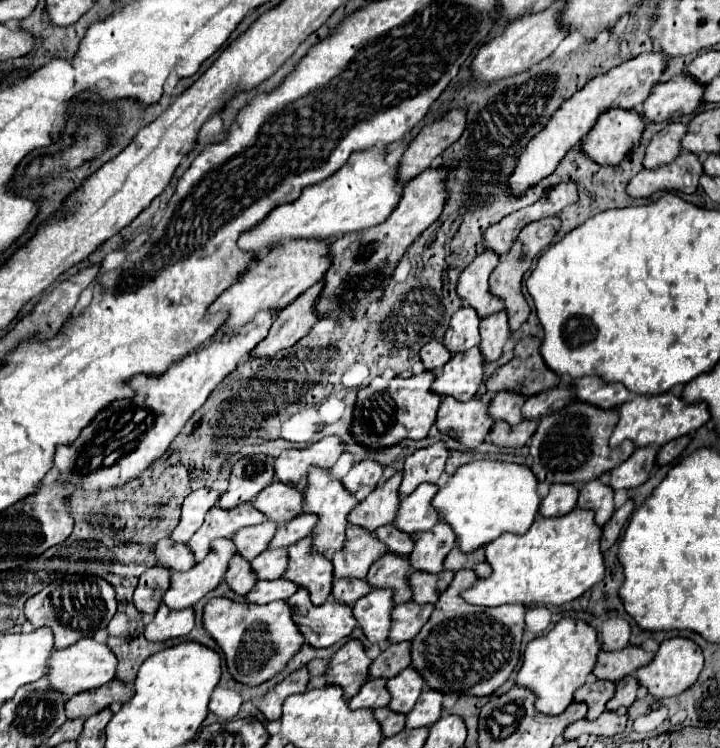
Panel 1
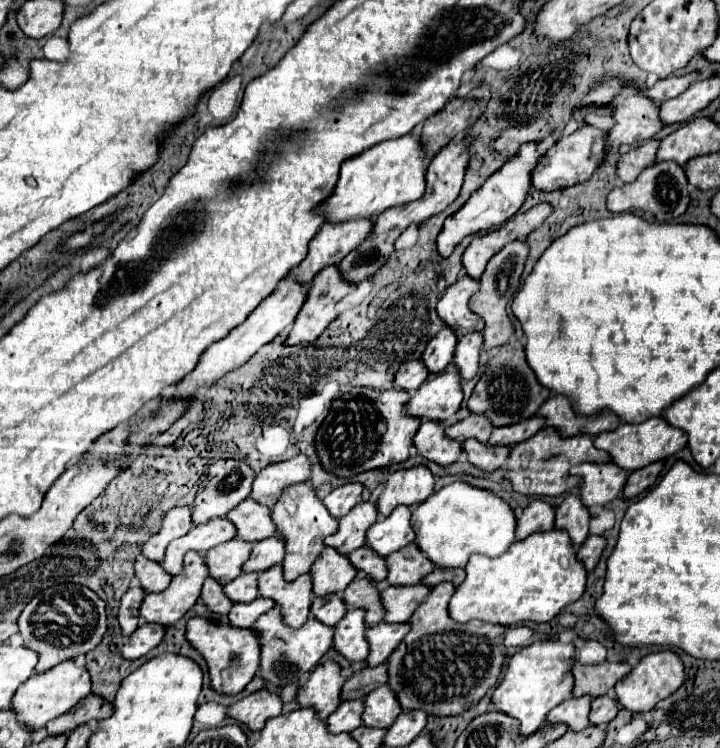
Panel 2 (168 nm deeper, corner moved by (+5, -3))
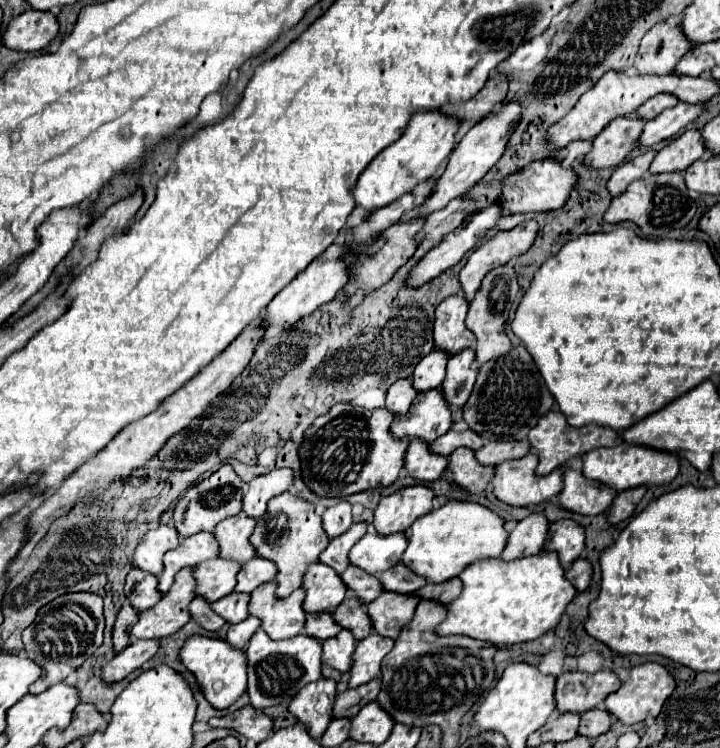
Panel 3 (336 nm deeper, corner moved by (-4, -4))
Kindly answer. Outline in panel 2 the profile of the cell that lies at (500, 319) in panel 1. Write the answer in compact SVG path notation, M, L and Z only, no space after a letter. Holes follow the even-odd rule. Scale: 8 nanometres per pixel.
M467 334L467 338L459 338L455 356L453 356L453 366L459 370L463 382L475 378L477 368L479 368L481 348L483 348L483 340L479 338L479 334Z

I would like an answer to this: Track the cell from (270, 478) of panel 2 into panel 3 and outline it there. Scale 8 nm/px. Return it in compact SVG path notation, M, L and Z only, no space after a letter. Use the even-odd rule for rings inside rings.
M276 469L276 471L270 471L266 475L252 479L246 485L242 509L250 517L256 517L256 519L262 517L264 511L268 509L268 501L272 497L288 491L292 483L294 483L294 471L292 469Z

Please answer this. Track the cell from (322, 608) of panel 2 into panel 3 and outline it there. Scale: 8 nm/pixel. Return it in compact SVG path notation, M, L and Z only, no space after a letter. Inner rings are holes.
M320 611L320 615L306 615L304 633L310 637L326 641L340 631L342 631L342 627L336 627L336 623L332 623L332 613L328 613L328 611Z

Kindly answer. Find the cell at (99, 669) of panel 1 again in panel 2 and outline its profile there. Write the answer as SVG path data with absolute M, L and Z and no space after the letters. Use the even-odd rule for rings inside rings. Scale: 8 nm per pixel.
M71 660L71 662L61 662L59 666L51 668L45 674L33 674L13 696L11 708L17 714L17 722L31 730L37 732L45 728L45 724L65 712L69 712L79 700L83 700L91 692L91 678L87 674L87 668L81 660Z

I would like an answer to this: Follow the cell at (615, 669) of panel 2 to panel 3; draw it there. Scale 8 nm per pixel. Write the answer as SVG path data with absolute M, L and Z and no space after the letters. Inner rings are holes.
M602 669L596 673L570 671L558 675L556 681L556 705L560 713L584 713L594 707L600 707L604 699L620 687L620 677Z

